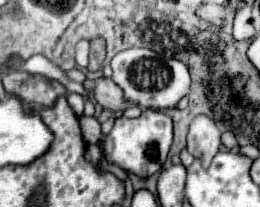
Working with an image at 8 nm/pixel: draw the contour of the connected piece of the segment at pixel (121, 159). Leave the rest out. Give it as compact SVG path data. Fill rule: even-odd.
M145 110L139 118L119 118L113 124L113 130L107 134L103 152L107 162L123 168L129 174L137 174L141 178L149 178L161 170L167 160L169 148L173 140L173 124L171 118L159 110Z

